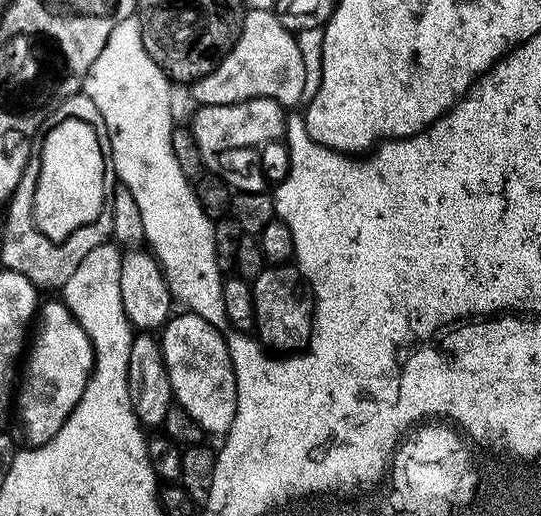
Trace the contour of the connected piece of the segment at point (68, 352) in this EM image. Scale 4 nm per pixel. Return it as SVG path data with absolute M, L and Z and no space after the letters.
M62 301L44 304L42 313L40 309L40 318L37 320L36 330L33 332L28 354L24 359L26 376L23 379L21 376L20 390L16 395L16 415L22 418L22 431L26 434L27 444L30 447L42 447L48 441L52 441L52 437L56 437L56 433L60 433L64 421L68 421L68 417L76 409L90 376L96 370L94 355L96 356L96 348L90 342L88 333L78 324L76 317L69 311L66 304Z

